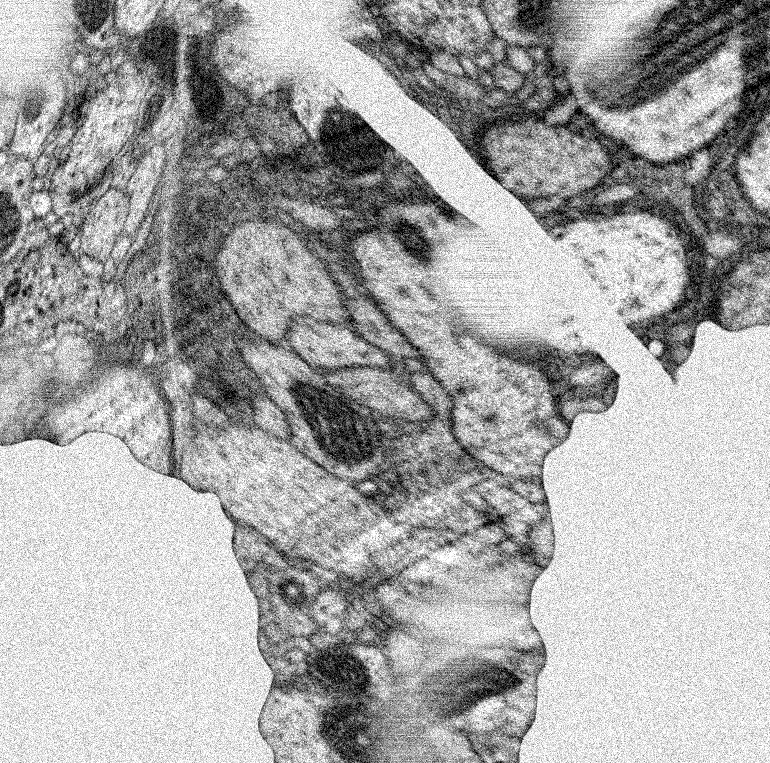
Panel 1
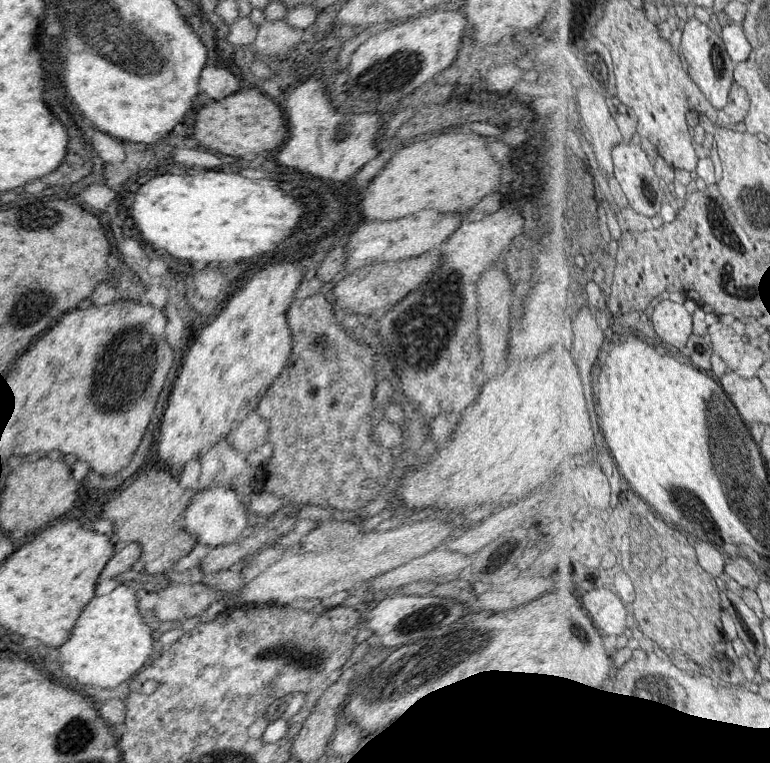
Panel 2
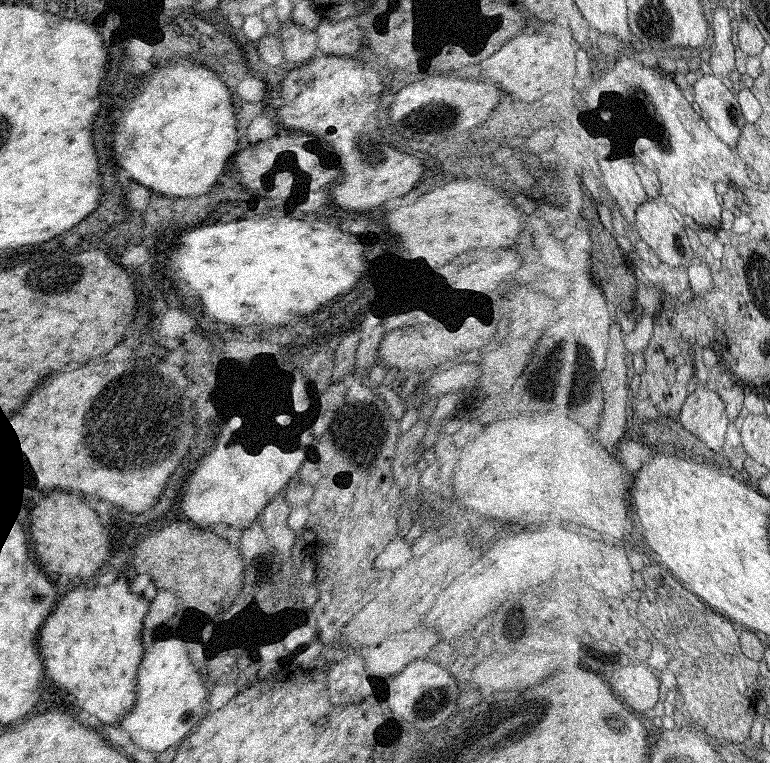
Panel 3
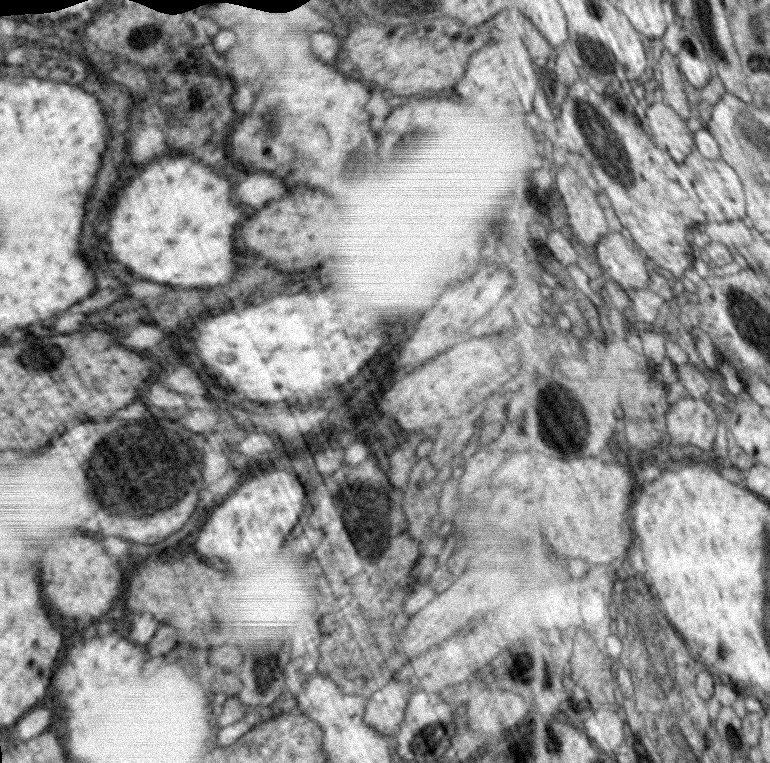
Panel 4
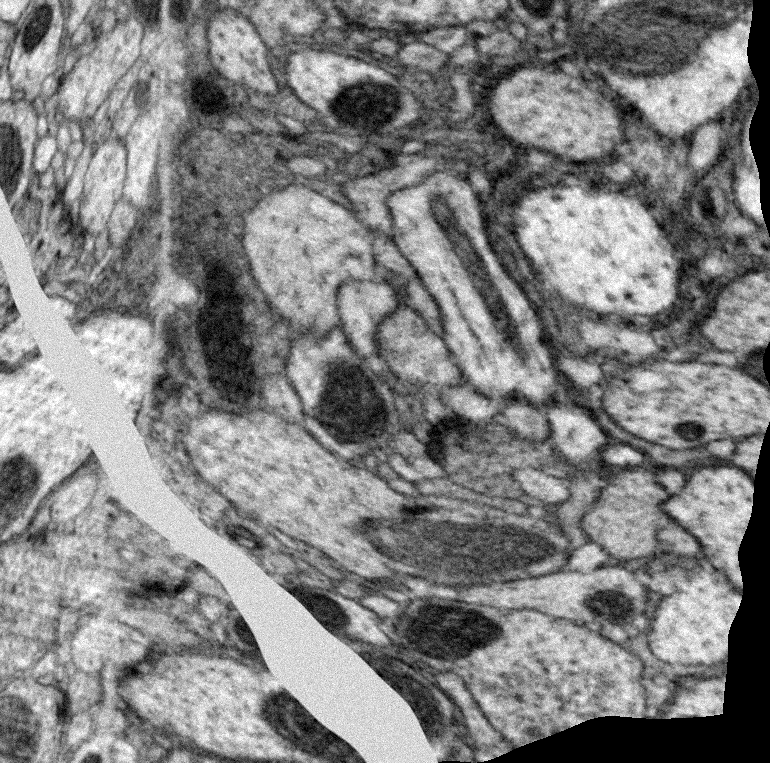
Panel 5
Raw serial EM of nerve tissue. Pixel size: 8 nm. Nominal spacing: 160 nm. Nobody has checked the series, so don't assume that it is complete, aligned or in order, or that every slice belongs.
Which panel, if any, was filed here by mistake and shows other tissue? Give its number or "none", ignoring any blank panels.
none

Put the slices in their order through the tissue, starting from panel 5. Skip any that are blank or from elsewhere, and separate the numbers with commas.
5, 1, 2, 3, 4

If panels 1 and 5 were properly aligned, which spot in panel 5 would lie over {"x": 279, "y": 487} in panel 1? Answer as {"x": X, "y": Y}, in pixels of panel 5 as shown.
{"x": 225, "y": 440}

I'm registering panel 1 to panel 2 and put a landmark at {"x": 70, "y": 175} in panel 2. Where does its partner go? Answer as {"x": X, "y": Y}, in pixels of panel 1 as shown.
{"x": 708, "y": 214}

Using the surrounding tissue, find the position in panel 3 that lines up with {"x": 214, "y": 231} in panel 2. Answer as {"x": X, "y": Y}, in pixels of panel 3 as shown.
{"x": 212, "y": 288}

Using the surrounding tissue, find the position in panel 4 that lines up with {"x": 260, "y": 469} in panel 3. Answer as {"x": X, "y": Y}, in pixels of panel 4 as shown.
{"x": 233, "y": 520}

